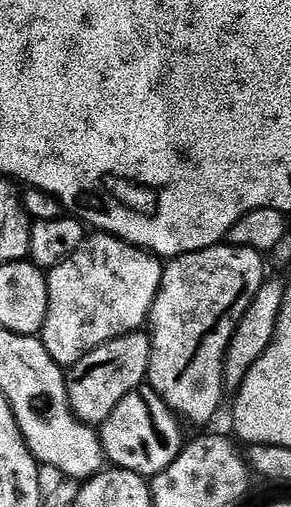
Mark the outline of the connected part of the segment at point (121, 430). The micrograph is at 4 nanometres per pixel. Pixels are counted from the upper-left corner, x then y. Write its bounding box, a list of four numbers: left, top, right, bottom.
[99,387,182,479]

